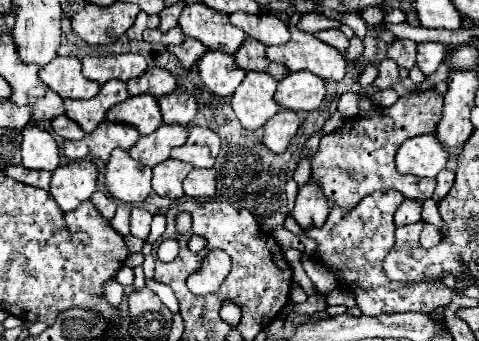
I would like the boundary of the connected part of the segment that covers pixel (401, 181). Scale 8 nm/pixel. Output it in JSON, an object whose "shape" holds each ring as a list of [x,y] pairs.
{"shape":[[[436,90],[406,92],[392,106],[374,106],[358,118],[346,118],[344,124],[320,140],[320,150],[312,158],[312,180],[326,200],[342,210],[352,210],[364,196],[376,190],[398,190],[406,200],[428,200],[434,194],[434,178],[398,174],[394,154],[400,144],[412,136],[434,134],[440,122],[442,96]]]}

